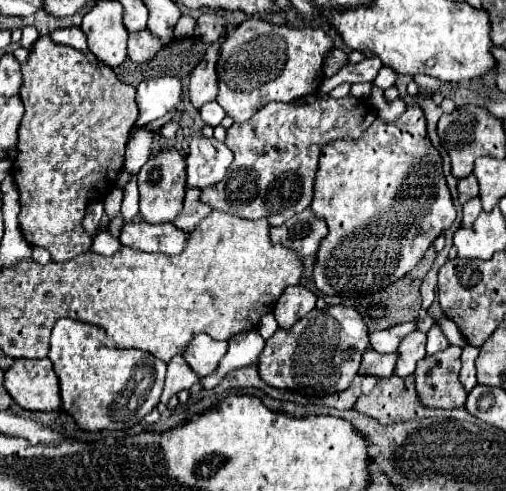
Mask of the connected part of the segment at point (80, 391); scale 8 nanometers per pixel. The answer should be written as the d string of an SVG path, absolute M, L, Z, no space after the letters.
M59 320L53 328L51 334L51 348L49 348L49 358L55 366L55 374L61 384L61 400L63 400L63 410L69 412L79 428L83 430L125 430L131 428L133 424L141 422L145 414L149 414L153 408L157 408L161 392L163 392L163 382L165 382L165 370L167 364L149 352L143 350L125 350L125 348L107 348L103 346L105 332L99 326L91 326L85 322L75 322L75 320Z

